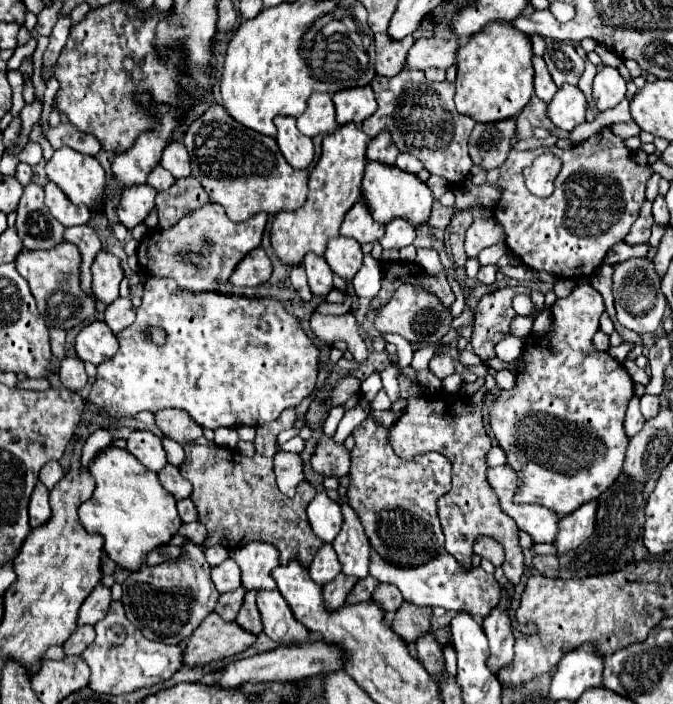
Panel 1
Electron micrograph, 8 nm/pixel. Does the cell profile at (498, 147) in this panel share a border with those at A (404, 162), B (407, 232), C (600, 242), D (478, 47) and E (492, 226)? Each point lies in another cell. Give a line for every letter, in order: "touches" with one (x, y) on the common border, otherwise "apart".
A: apart
B: apart
C: touches (505, 159)
D: touches (495, 121)
E: apart

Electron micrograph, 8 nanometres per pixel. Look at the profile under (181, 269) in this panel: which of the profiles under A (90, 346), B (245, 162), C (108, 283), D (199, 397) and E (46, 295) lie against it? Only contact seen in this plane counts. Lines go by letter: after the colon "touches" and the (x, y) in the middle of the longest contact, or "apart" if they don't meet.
A: apart
B: touches (232, 219)
C: apart
D: touches (181, 287)
E: apart

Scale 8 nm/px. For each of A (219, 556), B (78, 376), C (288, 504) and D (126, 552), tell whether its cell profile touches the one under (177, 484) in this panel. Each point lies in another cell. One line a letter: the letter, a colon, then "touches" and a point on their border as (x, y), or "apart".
A: apart
B: apart
C: touches (187, 480)
D: touches (164, 487)

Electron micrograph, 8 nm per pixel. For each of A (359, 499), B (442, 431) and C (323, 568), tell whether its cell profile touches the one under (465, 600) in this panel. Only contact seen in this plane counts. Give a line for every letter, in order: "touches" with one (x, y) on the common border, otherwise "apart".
A: touches (400, 566)
B: touches (458, 560)
C: apart

